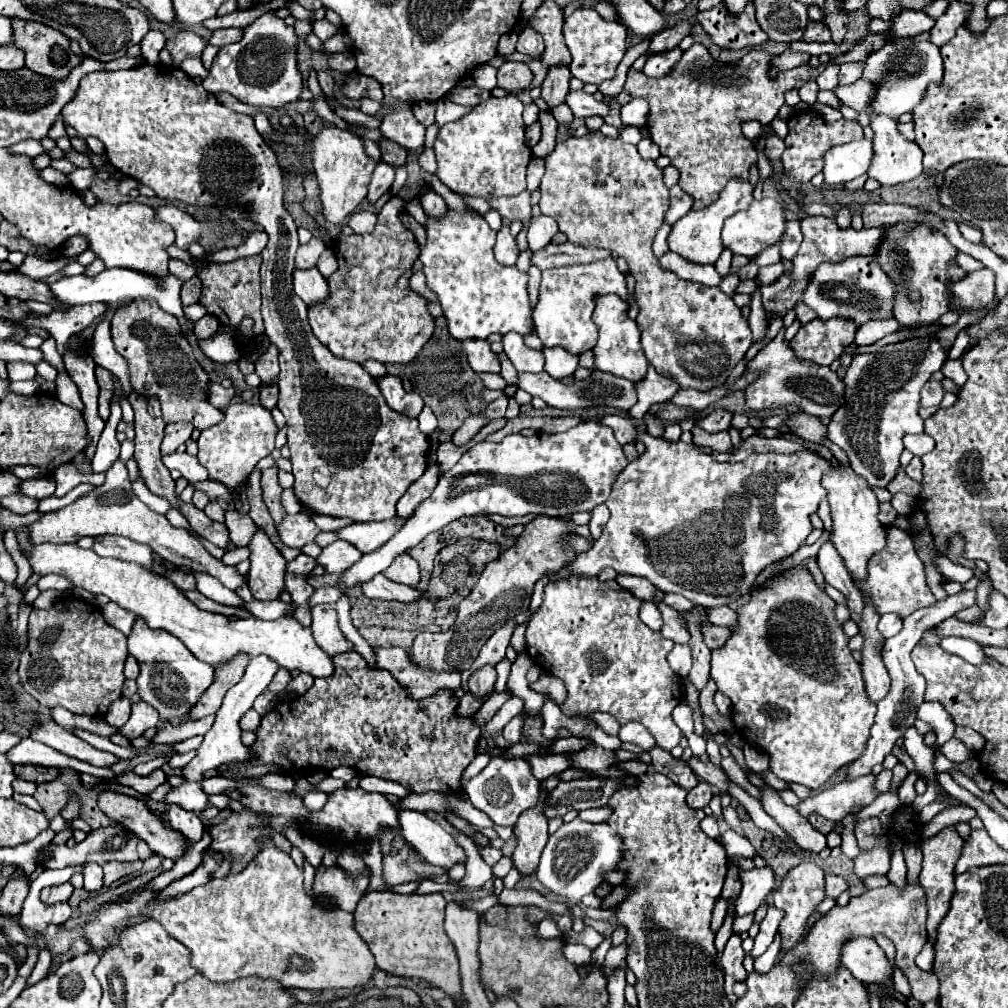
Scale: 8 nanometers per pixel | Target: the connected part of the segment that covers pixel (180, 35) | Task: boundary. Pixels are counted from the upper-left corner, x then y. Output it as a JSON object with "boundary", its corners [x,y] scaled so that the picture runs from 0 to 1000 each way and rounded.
{"boundary":[[[177,29],[175,35],[173,35],[173,39],[169,39],[169,41],[165,43],[165,49],[171,53],[175,66],[177,66],[185,57],[198,57],[202,47],[204,47],[202,39],[196,37],[194,33],[190,33],[190,31],[185,31],[185,29]]]}

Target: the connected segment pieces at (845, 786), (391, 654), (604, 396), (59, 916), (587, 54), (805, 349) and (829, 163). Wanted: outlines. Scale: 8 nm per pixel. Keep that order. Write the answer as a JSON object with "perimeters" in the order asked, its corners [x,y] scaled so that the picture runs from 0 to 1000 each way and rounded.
{"perimeters":[[[[867,769],[853,771],[853,775],[837,775],[825,779],[808,791],[796,795],[790,803],[792,807],[802,813],[806,807],[813,809],[823,814],[835,814],[841,807],[853,805],[855,801],[863,799],[869,793],[867,787]]],[[[375,642],[373,658],[377,664],[385,664],[387,670],[403,684],[403,689],[411,695],[423,693],[437,684],[454,686],[458,682],[458,672],[452,666],[425,668],[405,656],[405,648],[397,642]]],[[[542,368],[534,370],[534,372],[524,372],[518,370],[516,372],[516,386],[524,388],[528,394],[538,394],[542,398],[544,404],[552,404],[552,406],[581,406],[581,404],[609,404],[609,406],[617,406],[623,408],[627,406],[627,402],[631,400],[631,384],[627,378],[605,372],[605,370],[597,370],[597,368],[589,368],[583,376],[579,378],[569,378],[565,382],[548,376]]],[[[73,860],[71,862],[62,862],[62,864],[60,862],[46,862],[30,878],[30,886],[24,894],[18,916],[32,932],[38,926],[42,926],[48,918],[62,918],[71,909],[71,901],[67,895],[46,898],[40,893],[40,884],[46,878],[58,878],[58,874],[69,874],[69,870],[73,866],[75,866]]],[[[573,9],[560,21],[560,41],[567,53],[565,70],[577,82],[595,84],[609,76],[613,63],[621,53],[621,29],[615,23],[603,23],[589,13],[589,9]]],[[[808,316],[802,322],[796,322],[790,334],[784,338],[790,354],[808,358],[812,362],[823,362],[833,350],[847,340],[851,322],[837,316]]],[[[853,138],[823,148],[819,152],[817,168],[815,168],[817,180],[823,184],[845,180],[861,170],[865,156],[867,156],[867,148],[863,138]]]]}

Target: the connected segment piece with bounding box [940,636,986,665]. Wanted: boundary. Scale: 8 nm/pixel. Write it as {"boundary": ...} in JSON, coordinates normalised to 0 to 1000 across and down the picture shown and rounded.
{"boundary":[[[944,631],[935,632],[933,642],[940,648],[946,648],[946,650],[958,654],[964,660],[972,660],[978,654],[978,650],[974,648],[974,642],[966,636],[960,636],[960,634],[950,634],[950,632]]]}

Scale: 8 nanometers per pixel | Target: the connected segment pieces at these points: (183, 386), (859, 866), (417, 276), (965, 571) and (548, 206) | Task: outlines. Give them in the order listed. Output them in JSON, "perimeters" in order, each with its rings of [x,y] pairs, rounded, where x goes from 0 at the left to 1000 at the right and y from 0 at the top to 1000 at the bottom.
{"perimeters":[[[[133,297],[115,307],[111,314],[111,336],[115,348],[127,358],[133,388],[155,392],[165,420],[188,418],[196,428],[220,418],[220,408],[204,398],[206,372],[190,354],[190,344],[179,332],[175,314],[161,309],[151,297]]],[[[869,838],[865,846],[853,844],[847,858],[849,858],[849,868],[855,872],[863,868],[879,868],[883,862],[883,848],[879,844],[879,838]]],[[[411,269],[411,273],[409,273],[409,277],[407,277],[407,285],[413,289],[413,291],[417,291],[419,295],[423,295],[425,299],[435,299],[435,295],[431,293],[431,289],[427,289],[427,287],[423,287],[423,283],[419,281],[419,269]]],[[[933,553],[931,564],[933,564],[933,568],[935,568],[938,574],[950,576],[950,578],[958,578],[960,574],[966,572],[966,566],[964,566],[964,564],[956,563],[956,561],[946,561],[940,553]]],[[[591,130],[591,132],[581,132],[579,136],[567,136],[567,134],[565,134],[563,138],[556,140],[556,142],[552,144],[552,148],[550,148],[546,154],[542,154],[540,160],[542,160],[542,172],[540,172],[538,184],[536,184],[536,191],[538,191],[536,207],[538,207],[538,211],[540,211],[540,213],[546,213],[548,217],[552,217],[556,229],[563,235],[563,239],[567,239],[567,241],[571,241],[571,243],[579,243],[579,245],[591,243],[591,245],[609,249],[609,251],[613,251],[615,255],[619,255],[619,257],[623,259],[625,271],[627,271],[629,277],[631,277],[631,301],[633,301],[633,307],[635,307],[631,320],[633,320],[633,324],[635,324],[635,328],[637,328],[637,346],[639,346],[639,350],[641,350],[643,360],[645,360],[655,372],[667,374],[677,386],[706,386],[706,382],[718,380],[720,374],[724,372],[724,368],[730,364],[730,360],[740,352],[740,348],[742,348],[742,344],[744,344],[744,342],[742,342],[744,324],[742,324],[742,318],[736,314],[734,307],[728,303],[728,299],[726,299],[724,293],[716,291],[712,285],[698,285],[698,283],[690,283],[690,281],[687,281],[687,279],[679,279],[679,277],[675,277],[671,271],[667,271],[667,269],[663,269],[663,267],[659,267],[659,265],[653,263],[655,259],[649,255],[645,243],[647,243],[647,239],[649,239],[649,235],[651,235],[651,229],[655,227],[655,223],[657,223],[657,219],[659,219],[659,211],[663,209],[663,203],[665,203],[663,186],[661,186],[659,180],[657,180],[657,168],[653,168],[649,160],[637,158],[637,154],[633,152],[633,148],[631,148],[629,144],[619,142],[615,136],[611,136],[611,138],[599,136],[595,130]]]]}

